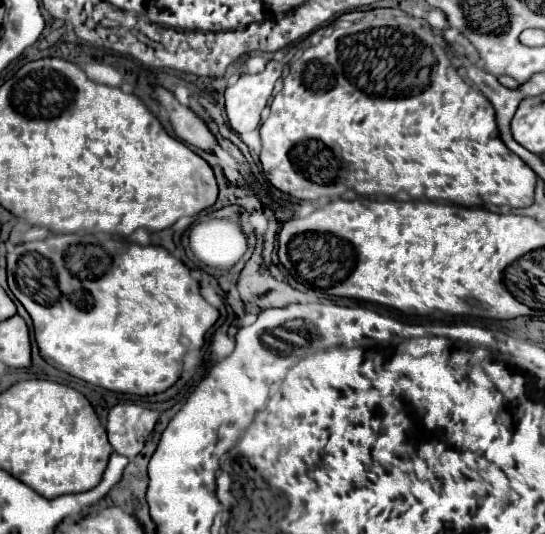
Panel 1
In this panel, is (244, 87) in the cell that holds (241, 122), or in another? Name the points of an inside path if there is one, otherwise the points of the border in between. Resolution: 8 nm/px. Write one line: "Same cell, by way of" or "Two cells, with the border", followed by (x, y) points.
Same cell, by way of (234, 103)

